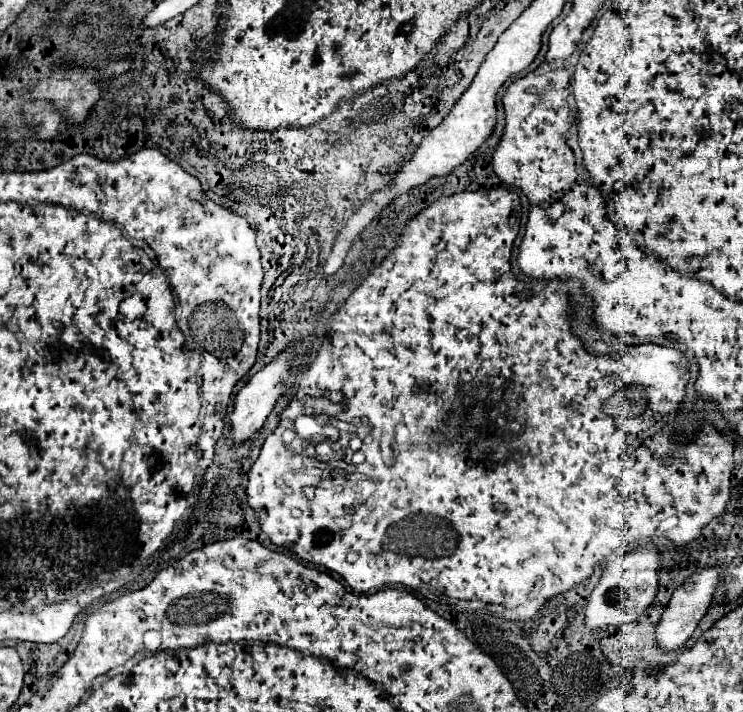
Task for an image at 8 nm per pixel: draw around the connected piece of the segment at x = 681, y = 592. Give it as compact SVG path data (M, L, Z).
M703 570L703 572L697 572L693 574L691 578L685 580L683 586L679 586L669 604L665 606L663 614L661 614L661 620L655 628L655 636L657 636L657 646L663 650L663 652L675 652L679 648L683 648L683 644L691 638L691 634L695 632L699 620L703 618L707 606L711 604L711 598L713 598L713 592L717 588L717 582L719 582L719 574L715 570Z

